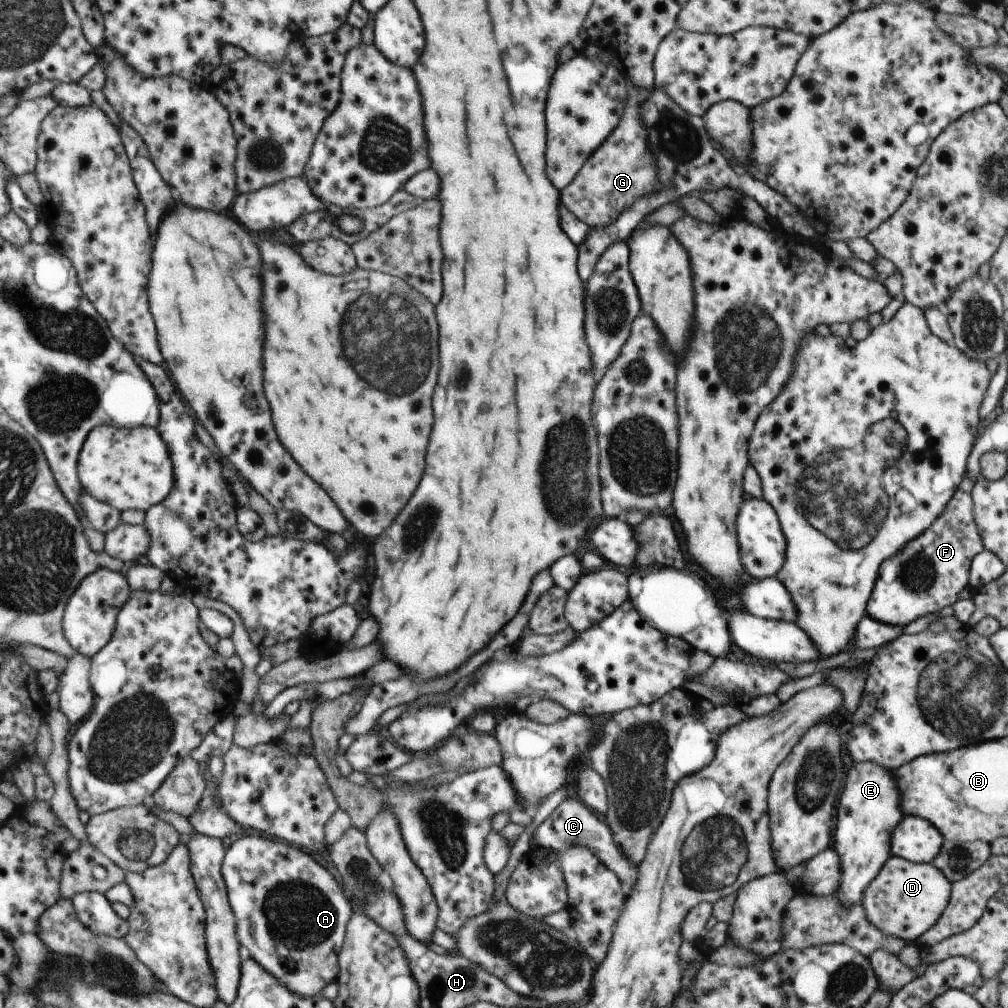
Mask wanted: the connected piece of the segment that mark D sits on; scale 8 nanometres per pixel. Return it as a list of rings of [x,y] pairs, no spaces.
[[[891,856],[870,882],[859,904],[867,920],[875,928],[911,944],[937,924],[950,900],[951,891],[952,882],[938,867],[931,863],[912,863],[907,859]]]

